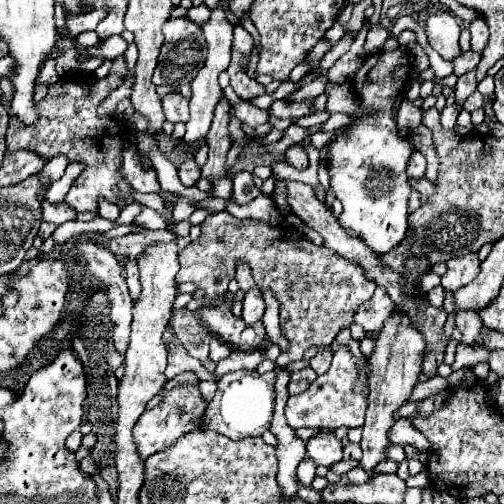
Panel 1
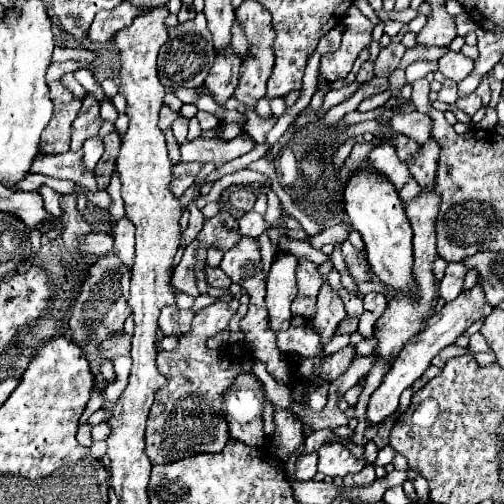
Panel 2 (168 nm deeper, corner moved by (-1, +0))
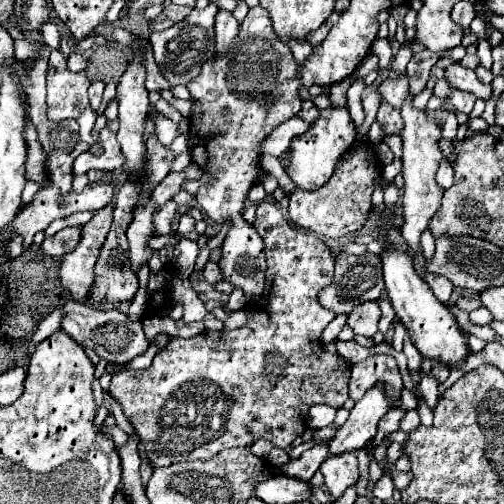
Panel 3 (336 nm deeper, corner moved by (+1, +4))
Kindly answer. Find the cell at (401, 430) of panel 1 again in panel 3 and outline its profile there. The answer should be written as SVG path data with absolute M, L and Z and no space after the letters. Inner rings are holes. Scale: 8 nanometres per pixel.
M345 452L343 456L329 456L321 464L321 472L325 476L325 488L333 500L339 500L343 492L355 486L359 478L359 470L355 464L355 452Z

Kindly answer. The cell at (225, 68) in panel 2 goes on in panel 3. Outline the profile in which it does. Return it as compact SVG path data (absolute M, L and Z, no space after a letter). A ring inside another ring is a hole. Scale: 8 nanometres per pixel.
M219 10L217 20L215 20L215 42L217 42L217 54L225 54L229 44L235 40L239 32L239 22L231 12Z

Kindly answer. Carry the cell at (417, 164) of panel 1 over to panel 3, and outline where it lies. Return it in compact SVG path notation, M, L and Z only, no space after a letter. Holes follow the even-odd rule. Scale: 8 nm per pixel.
M381 102L377 112L377 122L387 134L399 134L403 128L403 120L399 114L399 108L393 108L389 102Z

